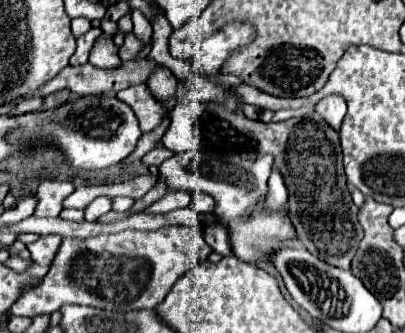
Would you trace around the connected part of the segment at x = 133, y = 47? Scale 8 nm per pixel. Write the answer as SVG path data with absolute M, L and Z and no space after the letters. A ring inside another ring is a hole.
M126 34L124 36L124 44L120 46L118 54L140 54L140 50L142 50L140 40L134 34Z

